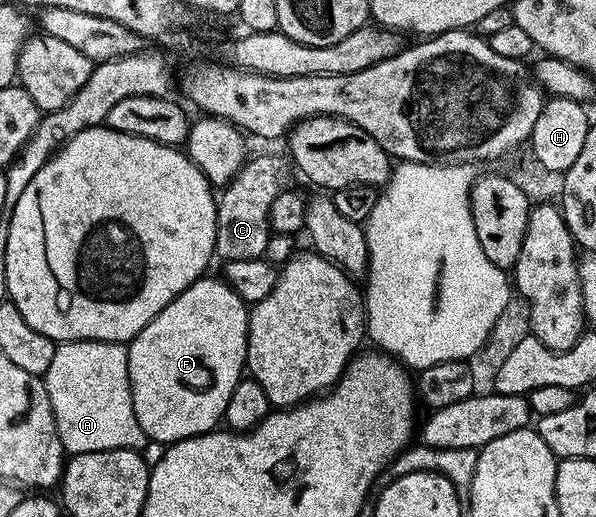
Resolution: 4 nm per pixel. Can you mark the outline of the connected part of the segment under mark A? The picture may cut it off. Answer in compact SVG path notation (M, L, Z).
M62 342L54 352L54 361L42 376L44 387L50 396L50 408L54 412L56 431L62 440L65 455L102 452L103 450L139 450L149 445L138 420L134 416L134 404L128 375L128 348L119 342Z

